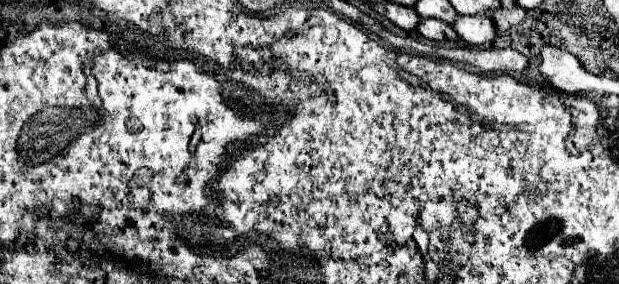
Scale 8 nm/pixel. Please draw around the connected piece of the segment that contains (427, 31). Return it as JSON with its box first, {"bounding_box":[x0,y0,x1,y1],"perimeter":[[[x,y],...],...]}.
{"bounding_box":[415,18,457,42],"perimeter":[[[433,18],[421,20],[421,26],[417,26],[415,32],[421,34],[423,38],[437,40],[437,42],[443,42],[443,40],[457,40],[457,34],[455,34],[455,30],[453,30],[449,24],[441,22],[441,20],[433,20]]]}

